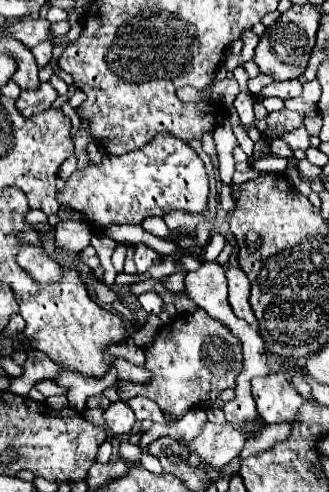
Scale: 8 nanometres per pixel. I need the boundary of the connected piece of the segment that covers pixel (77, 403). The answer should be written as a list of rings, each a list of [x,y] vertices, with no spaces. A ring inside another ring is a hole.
[[[112,370],[108,376],[104,378],[86,378],[82,374],[74,374],[74,372],[63,371],[54,381],[60,385],[68,388],[68,406],[74,408],[76,412],[84,412],[84,404],[90,396],[94,394],[102,394],[108,386],[114,386],[116,382],[116,370]]]

